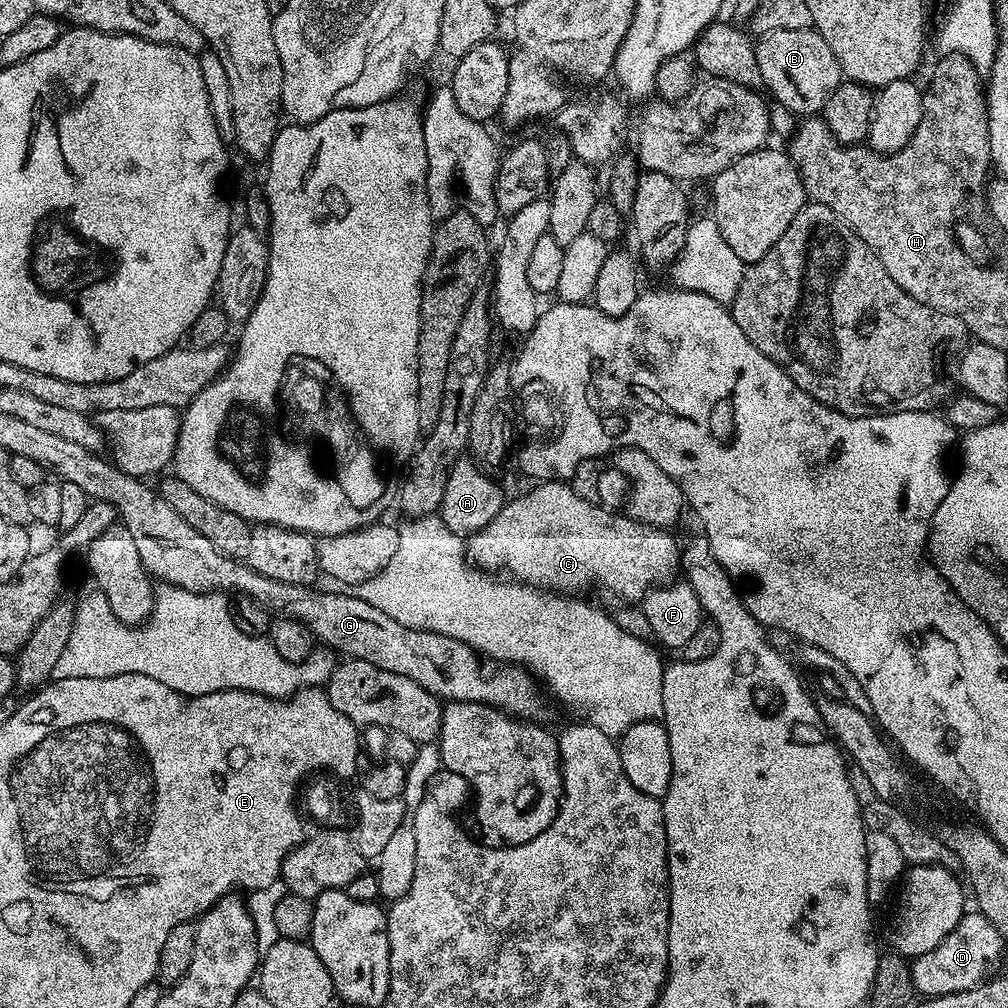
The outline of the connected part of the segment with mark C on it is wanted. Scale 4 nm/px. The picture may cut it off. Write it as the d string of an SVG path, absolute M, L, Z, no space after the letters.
M540 482L535 485L533 492L528 492L525 496L520 496L517 500L509 499L504 505L504 509L498 513L493 520L484 528L479 528L472 536L466 540L466 555L478 568L483 568L489 573L496 574L501 570L499 568L508 568L507 575L515 578L525 584L533 584L536 588L543 588L553 594L580 594L587 584L593 584L596 588L601 588L604 592L609 592L612 596L617 596L620 602L640 602L654 588L673 583L677 579L678 573L681 571L681 553L682 544L678 539L675 540L671 535L671 531L655 528L649 524L643 524L632 519L627 514L619 516L616 512L607 512L604 508L599 508L599 503L587 500L586 498L578 498L578 494L574 494L571 483L568 482Z

